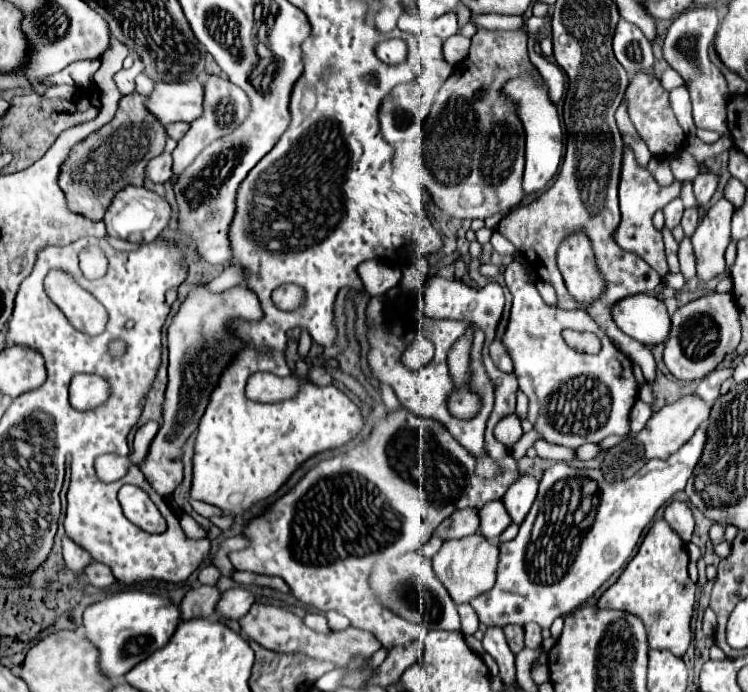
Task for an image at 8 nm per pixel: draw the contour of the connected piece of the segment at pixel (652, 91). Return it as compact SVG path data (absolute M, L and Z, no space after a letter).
M652 74L632 76L628 90L626 90L626 98L628 98L630 120L634 122L638 134L642 136L642 140L646 142L646 146L650 148L650 152L654 156L668 156L668 154L674 154L676 150L682 148L686 136L684 136L682 128L678 126L678 120L670 108L668 92L662 88L662 84L656 76L652 76Z

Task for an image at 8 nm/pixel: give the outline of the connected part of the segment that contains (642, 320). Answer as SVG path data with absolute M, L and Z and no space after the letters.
M636 294L620 300L612 310L614 322L630 338L644 346L656 346L670 336L670 314L666 304L650 294Z

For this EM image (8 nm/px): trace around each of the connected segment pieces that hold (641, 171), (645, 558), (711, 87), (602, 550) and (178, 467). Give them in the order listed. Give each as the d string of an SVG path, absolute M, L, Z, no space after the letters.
M628 146L624 148L622 172L620 172L620 212L622 212L622 222L620 222L620 226L618 226L616 234L614 234L614 240L622 250L634 252L642 260L646 260L646 264L650 264L650 268L654 268L660 276L666 276L668 264L666 264L666 254L664 254L662 232L652 226L652 216L654 216L656 210L664 208L670 200L674 200L678 196L680 196L680 184L678 182L674 182L672 186L660 188L656 184L656 180L652 178L652 174L636 162L634 152Z
M656 520L644 536L636 556L628 562L620 578L600 596L598 608L618 608L638 616L648 634L648 648L666 648L684 658L692 642L692 612L696 602L696 584L688 576L688 552L680 536L668 528L666 520Z
M696 6L682 16L676 16L666 40L664 40L664 60L684 78L690 98L692 98L692 116L698 128L718 132L720 136L728 136L726 126L726 102L730 98L728 86L720 70L708 58L708 46L712 44L718 30L718 14L712 6Z
M698 428L678 452L670 454L666 460L650 460L632 478L624 480L608 480L602 470L572 468L566 462L556 462L550 466L540 480L538 496L524 518L518 536L500 544L500 562L494 588L470 602L478 614L478 620L486 626L524 626L528 622L536 622L540 628L550 628L558 616L566 616L580 608L616 570L620 570L632 558L642 530L652 522L658 508L666 504L678 490L686 488L688 478L702 458L706 440L706 428Z
M198 282L182 302L178 314L172 318L168 326L170 366L164 400L164 424L152 440L146 458L140 462L140 472L158 494L170 496L182 482L182 444L198 428L198 422L210 402L210 394L214 392L224 368L228 368L246 348L246 342L230 332L230 322L238 318L258 322L262 316L264 312L258 296L250 288L234 286L224 294L216 294L208 290L206 282Z

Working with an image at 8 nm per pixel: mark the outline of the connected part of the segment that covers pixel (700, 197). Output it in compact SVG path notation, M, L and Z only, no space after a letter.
M714 172L696 176L696 180L694 180L694 196L696 196L696 200L698 200L700 206L704 206L704 204L710 202L710 198L716 192L716 184L718 184L718 176Z

